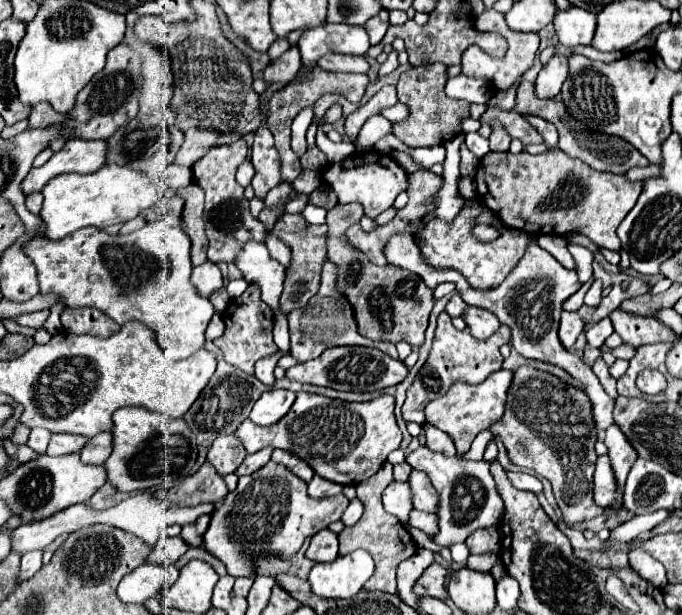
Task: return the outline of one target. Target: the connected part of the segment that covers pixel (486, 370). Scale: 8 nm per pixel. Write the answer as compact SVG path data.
M443 311L437 319L437 329L435 329L429 359L421 367L419 377L415 377L413 385L407 389L407 399L403 405L403 419L423 425L427 403L441 397L443 391L447 391L453 383L461 381L461 383L475 385L475 383L481 383L485 377L489 377L493 371L499 371L503 365L503 357L501 357L499 347L509 341L511 341L511 327L507 327L507 325L501 325L489 339L475 339L471 335L469 327L463 331L455 329L451 323L451 317Z

